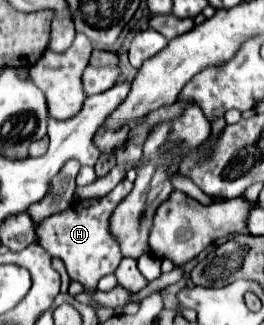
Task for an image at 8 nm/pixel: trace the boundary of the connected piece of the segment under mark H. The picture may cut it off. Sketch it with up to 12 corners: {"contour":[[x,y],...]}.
{"contour":[[123,180],[35,228],[37,244],[95,290],[123,258],[109,234]]}

